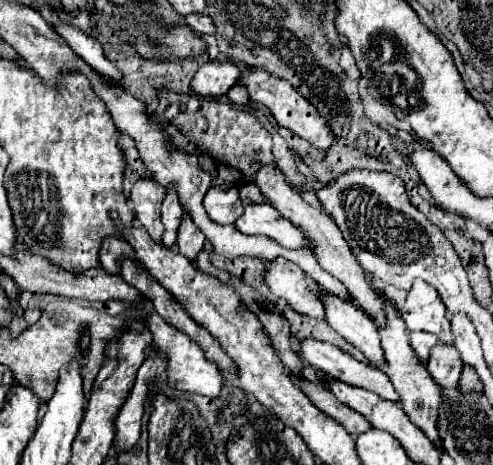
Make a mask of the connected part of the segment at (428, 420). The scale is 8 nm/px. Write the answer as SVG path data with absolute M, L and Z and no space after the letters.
M389 309L389 327L381 331L381 347L385 353L385 363L387 363L387 377L391 379L395 391L401 397L401 405L405 409L405 413L409 415L409 419L433 441L435 447L441 447L441 435L439 435L439 409L443 405L443 389L433 381L433 377L429 377L429 371L425 369L425 365L421 365L409 345L409 337L405 333L405 323L401 321L399 313L395 309Z

